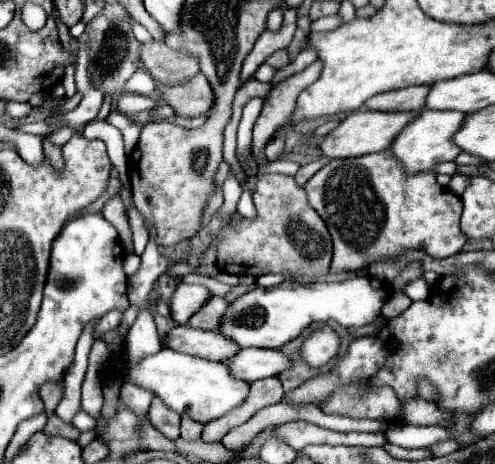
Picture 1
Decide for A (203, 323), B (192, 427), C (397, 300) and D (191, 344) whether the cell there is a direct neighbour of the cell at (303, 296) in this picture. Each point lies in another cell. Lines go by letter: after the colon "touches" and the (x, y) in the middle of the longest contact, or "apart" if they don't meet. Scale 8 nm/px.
A: touches (223, 316)
B: apart
C: touches (384, 302)
D: touches (230, 339)

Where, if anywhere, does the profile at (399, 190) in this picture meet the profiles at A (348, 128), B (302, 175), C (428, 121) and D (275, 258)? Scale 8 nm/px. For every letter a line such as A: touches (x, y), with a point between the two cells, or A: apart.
A: touches (360, 155)
B: touches (316, 172)
C: touches (405, 170)
D: touches (324, 223)

